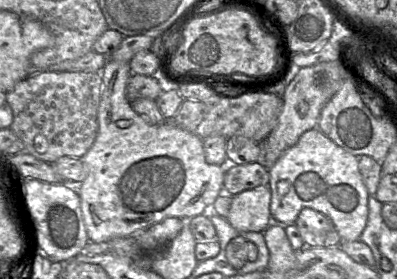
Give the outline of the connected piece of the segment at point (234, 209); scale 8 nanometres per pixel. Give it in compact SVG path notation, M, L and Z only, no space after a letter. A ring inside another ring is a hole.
M269 186L242 191L232 197L226 220L239 233L264 232L273 223L270 202Z

